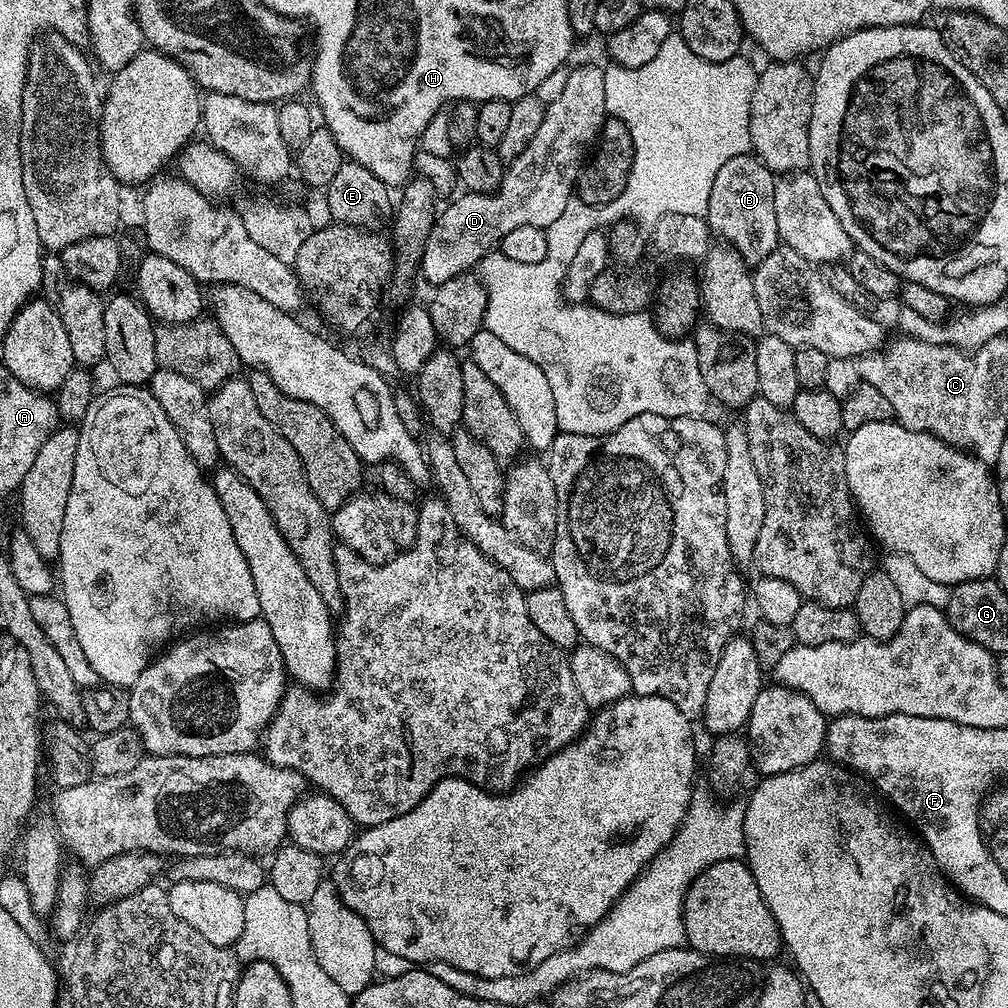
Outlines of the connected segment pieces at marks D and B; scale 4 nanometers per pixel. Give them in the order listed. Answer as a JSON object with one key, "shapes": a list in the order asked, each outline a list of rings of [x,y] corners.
{"shapes":[[[[584,64],[581,68],[578,66],[572,68],[570,78],[566,82],[565,89],[562,90],[562,94],[555,102],[550,102],[546,105],[544,110],[544,117],[542,118],[542,126],[538,128],[538,134],[534,134],[534,138],[527,150],[516,160],[511,161],[510,167],[504,173],[504,181],[501,182],[500,187],[492,191],[484,190],[468,190],[465,196],[460,196],[444,213],[435,217],[432,225],[432,233],[426,246],[424,247],[424,253],[420,259],[420,266],[418,269],[421,277],[425,276],[429,280],[432,286],[446,282],[450,278],[455,276],[462,276],[471,273],[473,269],[479,265],[483,256],[488,255],[493,251],[494,246],[499,245],[500,239],[506,234],[510,234],[510,230],[518,230],[518,226],[534,226],[535,228],[547,229],[554,222],[558,222],[559,216],[562,215],[562,210],[566,210],[569,200],[573,199],[576,190],[576,181],[582,171],[582,165],[585,163],[586,157],[589,155],[590,149],[597,143],[600,135],[601,128],[604,127],[604,121],[606,119],[606,82],[604,81],[604,68],[598,66],[595,68],[592,64]]],[[[752,154],[730,158],[714,178],[706,213],[708,226],[752,266],[769,259],[772,251],[782,244],[782,212],[776,209],[776,180],[774,173]]]]}

